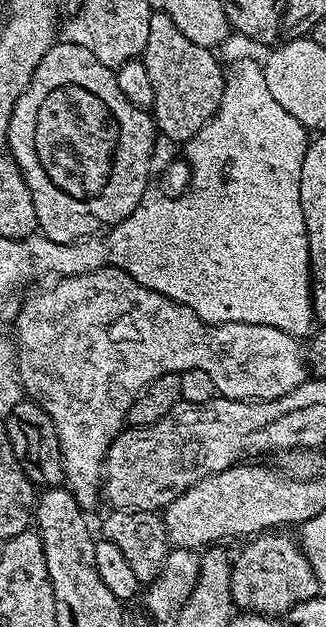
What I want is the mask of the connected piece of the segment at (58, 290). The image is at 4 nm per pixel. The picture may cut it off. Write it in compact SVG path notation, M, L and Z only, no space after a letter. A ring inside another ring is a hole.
M109 267L107 269L97 269L91 273L75 273L63 276L61 280L54 283L51 289L46 289L43 293L38 293L35 297L28 298L23 303L22 310L18 313L18 341L18 349L16 345L16 376L24 390L25 396L29 400L35 401L52 419L52 423L56 427L56 435L60 439L60 447L62 448L62 471L65 484L83 507L89 507L97 499L98 489L100 493L100 490L103 488L106 456L110 450L110 444L118 438L119 433L122 432L127 424L132 403L157 377L162 377L171 371L199 369L208 375L208 379L212 379L215 390L221 396L233 401L275 401L284 395L288 395L293 389L300 387L308 380L308 373L306 373L308 361L304 356L303 346L300 344L299 338L293 337L291 333L285 333L276 327L249 325L248 323L208 325L200 319L200 315L196 315L188 307L176 304L172 298L156 292L155 289L141 285L131 273L127 273L121 267Z

